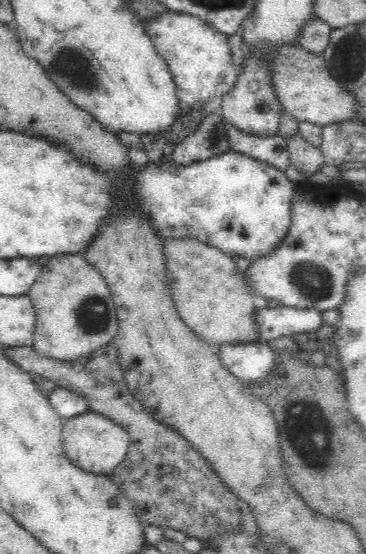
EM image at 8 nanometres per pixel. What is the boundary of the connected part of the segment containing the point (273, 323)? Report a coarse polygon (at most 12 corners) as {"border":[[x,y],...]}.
{"border":[[261,303],[255,318],[261,342],[323,326],[313,308]]}

